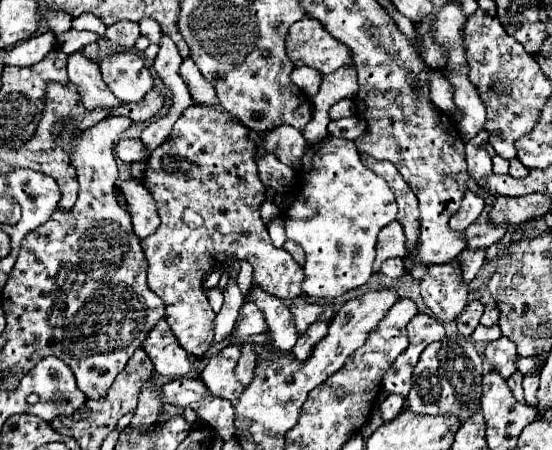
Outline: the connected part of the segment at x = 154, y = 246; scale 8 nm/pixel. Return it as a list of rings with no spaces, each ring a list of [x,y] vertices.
[[[193,104],[189,106],[181,116],[179,120],[175,122],[173,130],[171,130],[171,136],[167,138],[167,142],[163,142],[149,158],[147,162],[147,182],[145,182],[145,188],[153,194],[153,198],[157,200],[157,208],[159,208],[159,216],[161,216],[161,226],[157,228],[155,234],[151,234],[147,240],[141,240],[141,246],[145,250],[145,256],[147,256],[147,262],[149,262],[149,286],[151,290],[163,300],[165,304],[165,320],[169,324],[169,328],[173,330],[175,338],[179,340],[179,344],[191,352],[193,356],[197,358],[203,358],[205,352],[211,348],[211,338],[213,338],[213,320],[215,320],[215,312],[211,310],[207,298],[203,296],[203,278],[209,270],[213,268],[219,268],[225,260],[245,260],[253,266],[253,284],[261,290],[265,290],[267,294],[271,296],[277,296],[281,300],[293,300],[293,298],[299,298],[299,284],[303,282],[303,268],[293,260],[293,256],[283,250],[283,248],[275,248],[271,244],[271,238],[267,234],[267,228],[261,220],[261,214],[259,214],[259,208],[265,200],[265,186],[261,184],[259,176],[257,176],[257,164],[255,164],[255,142],[251,142],[251,136],[249,136],[249,130],[239,122],[235,120],[233,116],[229,116],[227,112],[221,112],[219,108],[209,108],[209,106],[201,106],[201,104]]]

